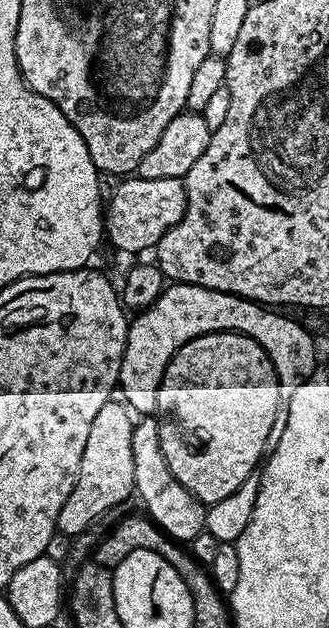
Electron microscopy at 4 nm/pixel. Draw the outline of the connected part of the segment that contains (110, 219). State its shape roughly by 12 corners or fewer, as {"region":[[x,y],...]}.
{"region":[[179,178],[119,181],[107,241],[153,249],[186,213]]}

